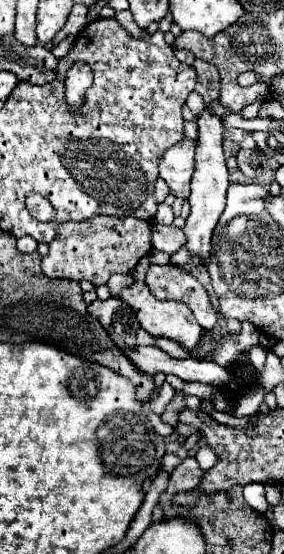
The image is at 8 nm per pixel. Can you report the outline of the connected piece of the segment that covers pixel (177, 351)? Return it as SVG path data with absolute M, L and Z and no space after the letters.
M156 339L156 347L160 347L162 351L166 351L168 355L172 355L172 357L180 357L180 359L184 359L184 357L188 357L188 355L192 355L192 353L188 353L188 349L180 349L174 341L164 341L164 339Z

